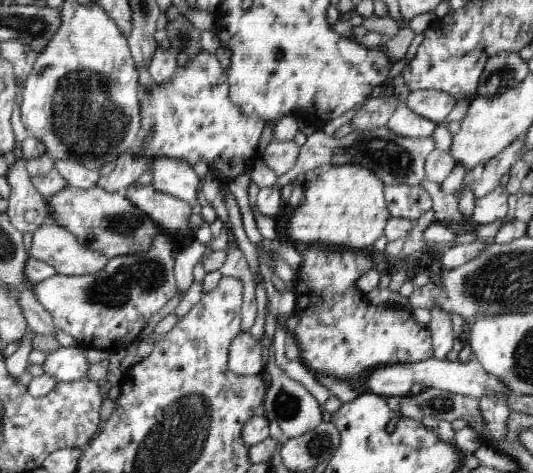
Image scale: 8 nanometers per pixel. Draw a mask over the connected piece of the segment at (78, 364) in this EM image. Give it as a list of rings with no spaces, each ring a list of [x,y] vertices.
[[[64,347],[50,352],[43,359],[43,370],[46,375],[56,379],[56,382],[74,382],[87,378],[88,369],[91,364],[88,363],[86,352],[77,347]]]

